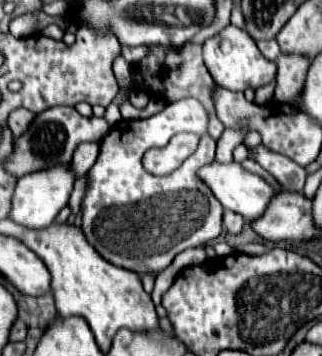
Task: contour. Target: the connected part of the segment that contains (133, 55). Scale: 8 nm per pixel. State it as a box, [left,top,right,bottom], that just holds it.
[122,46,150,64]

